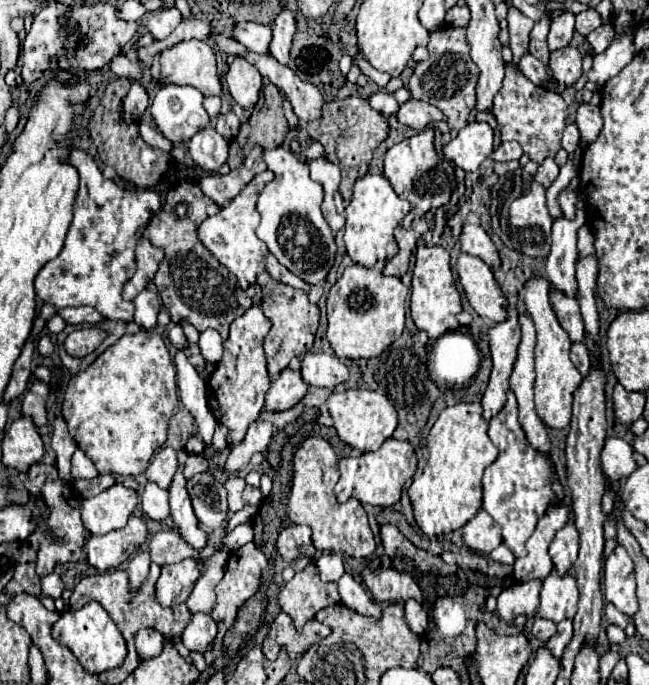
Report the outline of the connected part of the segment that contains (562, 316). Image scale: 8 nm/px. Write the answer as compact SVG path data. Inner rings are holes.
M551 289L551 307L561 323L561 327L569 333L571 341L583 341L585 339L585 329L583 329L583 317L579 311L579 303L575 297L565 295L559 289Z

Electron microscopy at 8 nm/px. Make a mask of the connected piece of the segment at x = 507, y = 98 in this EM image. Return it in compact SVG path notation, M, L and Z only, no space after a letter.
M505 63L505 79L499 93L493 97L491 113L497 119L501 141L519 141L531 161L543 163L547 157L555 157L561 149L561 135L567 125L567 103L559 93L551 93L545 87L531 83L515 63Z

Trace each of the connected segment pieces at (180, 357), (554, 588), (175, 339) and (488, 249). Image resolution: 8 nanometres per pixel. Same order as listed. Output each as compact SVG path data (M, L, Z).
M183 351L175 353L175 367L177 367L179 399L195 417L205 445L211 445L211 437L213 437L213 429L215 429L217 421L215 421L215 417L209 409L209 403L207 403L205 381L199 377L195 367L187 361L187 355Z
M551 571L549 577L543 579L541 605L537 615L553 623L561 623L563 619L573 619L573 615L577 613L577 601L579 601L579 591L575 577L571 575L559 577L555 571Z
M173 325L173 327L169 329L167 337L169 337L169 341L171 341L171 345L173 345L175 349L185 349L185 347L187 347L187 337L185 337L185 333L183 333L183 329L181 329L179 325Z
M471 223L463 225L461 249L463 249L463 253L469 253L473 257L483 259L489 267L499 267L499 263L501 263L495 243L485 233L485 229L481 229L479 225L471 225Z

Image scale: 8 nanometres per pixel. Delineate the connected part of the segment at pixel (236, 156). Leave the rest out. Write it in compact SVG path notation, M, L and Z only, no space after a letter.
M275 85L265 87L265 103L261 107L261 113L253 115L245 125L241 125L239 135L231 141L231 155L229 155L229 167L235 169L245 155L247 147L261 145L263 149L275 149L283 143L285 135L289 131L287 119L283 115L283 95Z

